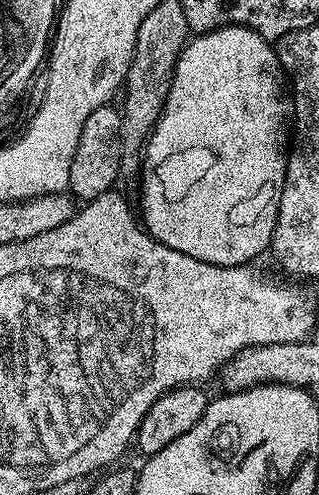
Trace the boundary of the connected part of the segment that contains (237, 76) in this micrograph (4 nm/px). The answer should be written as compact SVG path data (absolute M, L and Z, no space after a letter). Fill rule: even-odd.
M221 27L215 31L204 31L195 34L193 38L187 42L186 47L180 53L180 57L174 66L174 76L170 82L170 88L166 94L164 101L164 109L158 118L158 124L154 127L154 132L150 135L150 140L146 143L146 150L142 161L142 169L140 172L140 180L142 179L142 215L140 211L140 219L144 224L145 230L149 231L154 239L158 239L164 245L168 245L168 249L176 249L180 253L184 253L188 257L196 257L196 261L201 263L211 263L217 267L240 267L250 265L255 262L257 255L266 255L270 250L270 242L274 236L274 230L278 224L278 202L280 201L280 193L284 189L284 177L286 176L286 157L288 154L288 144L292 139L292 99L288 94L288 83L284 78L284 72L278 63L278 52L272 46L271 40L266 39L262 35L257 35L252 29L247 27Z

